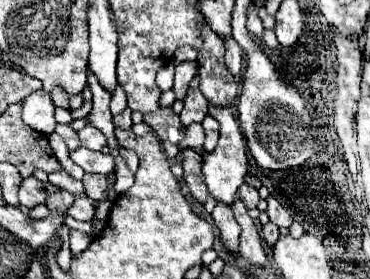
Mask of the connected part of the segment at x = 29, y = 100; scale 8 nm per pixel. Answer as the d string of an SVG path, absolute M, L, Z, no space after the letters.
M43 89L33 91L31 95L27 95L23 99L23 121L25 125L29 125L31 129L49 135L55 131L55 117L53 117L55 105L51 101L51 95L45 93Z

